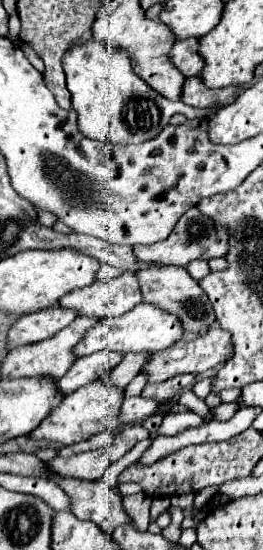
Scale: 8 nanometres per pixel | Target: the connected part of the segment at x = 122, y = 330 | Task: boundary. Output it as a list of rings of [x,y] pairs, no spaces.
[[[138,304],[138,306],[134,306],[134,310],[130,310],[130,314],[98,320],[84,334],[84,338],[72,348],[72,354],[76,358],[94,354],[98,350],[112,350],[112,352],[120,352],[120,354],[130,354],[130,352],[154,354],[154,352],[160,352],[160,350],[172,346],[182,336],[184,336],[184,330],[182,330],[182,326],[178,326],[178,320],[174,316],[170,316],[150,304]]]

